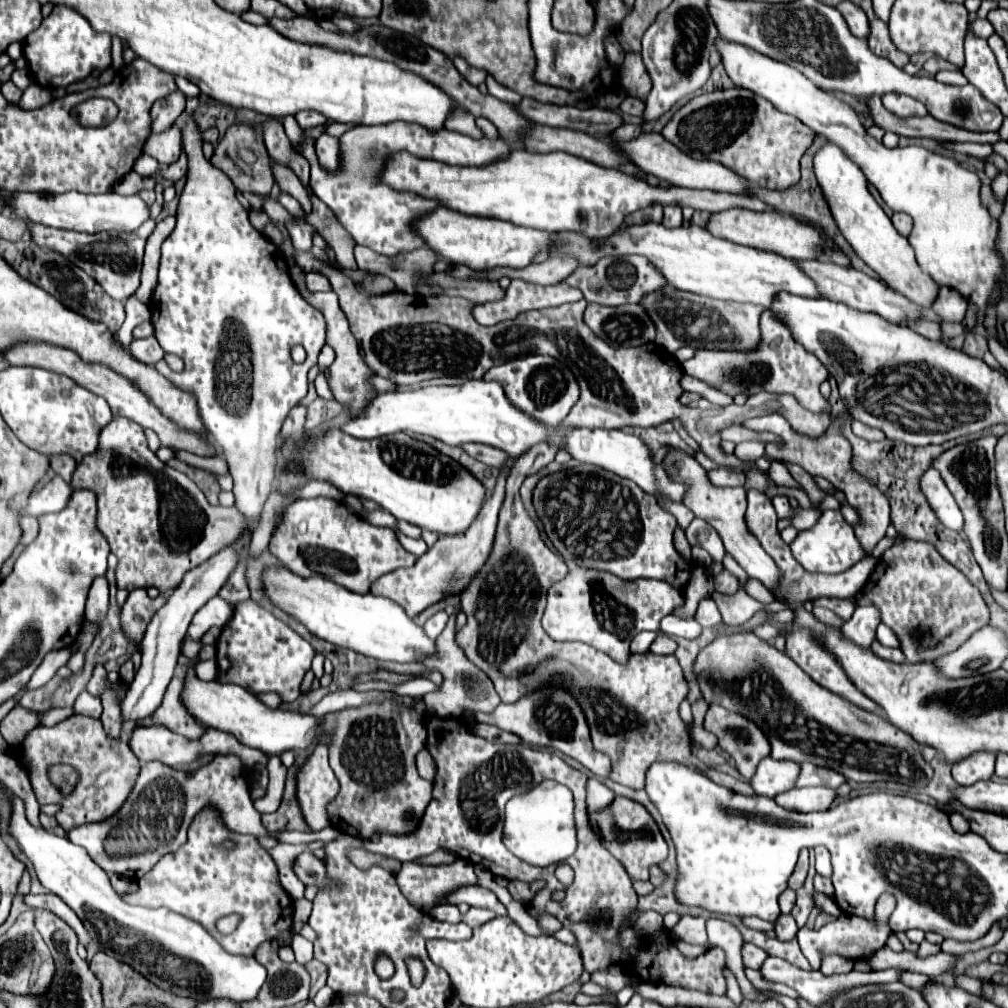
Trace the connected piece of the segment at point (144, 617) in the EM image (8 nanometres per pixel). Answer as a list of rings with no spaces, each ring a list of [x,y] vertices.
[[[134,589],[122,607],[124,631],[140,643],[148,621],[152,619],[156,609],[160,609],[164,603],[166,603],[166,599],[150,599],[144,589]]]

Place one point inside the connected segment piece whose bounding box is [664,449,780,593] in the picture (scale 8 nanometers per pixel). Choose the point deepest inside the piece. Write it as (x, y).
(723, 507)

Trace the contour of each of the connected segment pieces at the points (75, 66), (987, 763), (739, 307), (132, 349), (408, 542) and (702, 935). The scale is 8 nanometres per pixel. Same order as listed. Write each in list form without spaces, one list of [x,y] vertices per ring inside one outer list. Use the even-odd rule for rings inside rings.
[[[54,7],[42,25],[26,37],[24,57],[36,83],[48,89],[68,87],[70,83],[88,77],[92,69],[104,71],[110,67],[110,35],[94,31],[88,19],[84,19],[76,9]]]
[[[976,753],[952,767],[952,777],[958,785],[970,785],[982,779],[990,779],[994,775],[996,755],[992,753]]]
[[[672,285],[664,287],[664,291],[648,295],[642,305],[656,323],[656,343],[668,349],[670,353],[678,351],[684,345],[716,351],[754,351],[760,345],[760,309],[756,305],[720,301],[682,291]]]
[[[146,337],[146,339],[134,339],[128,347],[128,353],[140,361],[140,363],[156,363],[162,359],[164,351],[158,345],[158,341],[154,337]]]
[[[396,527],[396,537],[398,537],[398,541],[406,547],[406,551],[408,553],[412,553],[412,555],[416,555],[416,557],[422,557],[424,553],[426,553],[426,543],[422,541],[422,539],[412,539],[412,537],[406,537],[406,535],[402,535],[402,531]]]
[[[682,915],[676,927],[670,931],[674,939],[682,939],[686,943],[706,943],[706,919],[704,917],[692,917],[692,915]]]

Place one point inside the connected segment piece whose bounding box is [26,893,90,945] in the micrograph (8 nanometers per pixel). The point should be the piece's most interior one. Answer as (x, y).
(53, 903)

